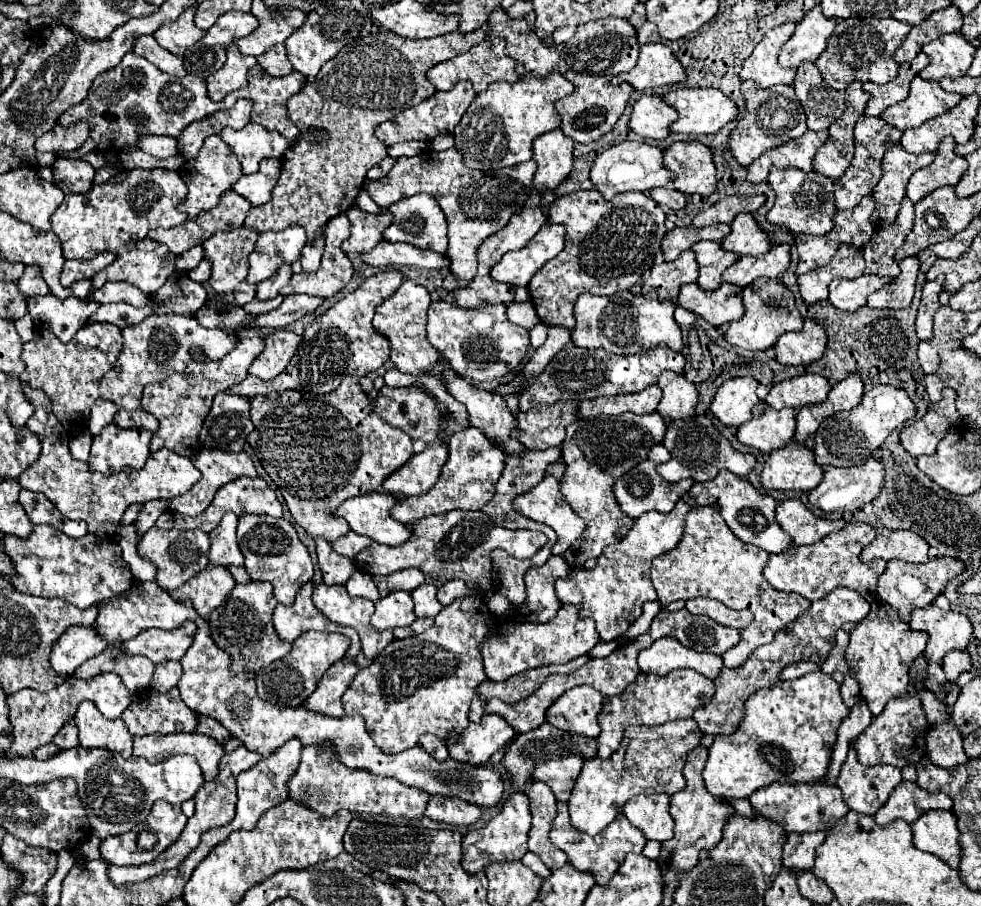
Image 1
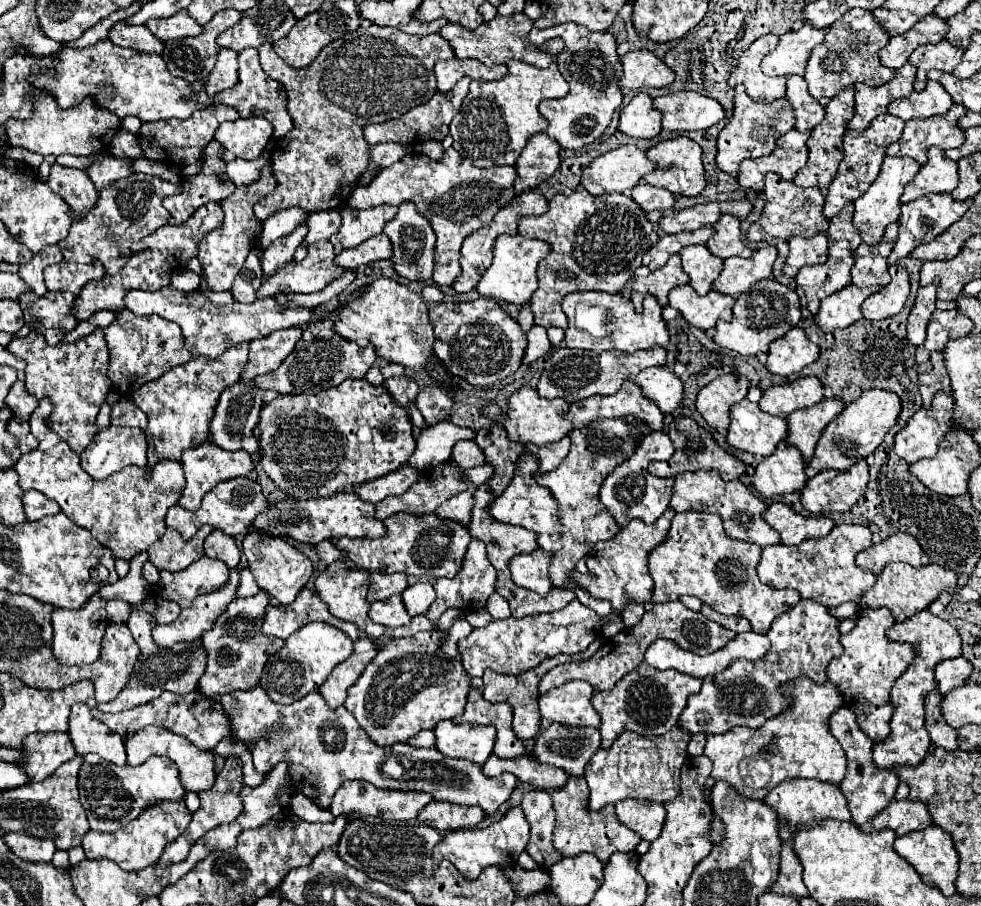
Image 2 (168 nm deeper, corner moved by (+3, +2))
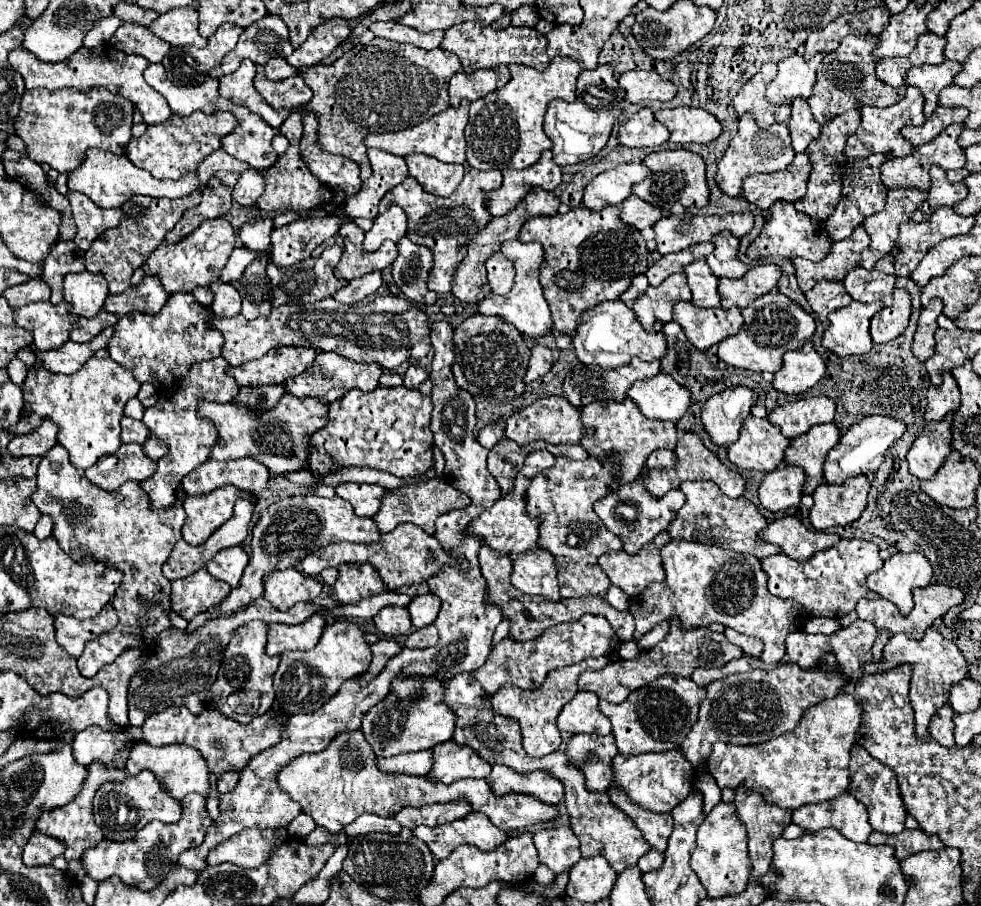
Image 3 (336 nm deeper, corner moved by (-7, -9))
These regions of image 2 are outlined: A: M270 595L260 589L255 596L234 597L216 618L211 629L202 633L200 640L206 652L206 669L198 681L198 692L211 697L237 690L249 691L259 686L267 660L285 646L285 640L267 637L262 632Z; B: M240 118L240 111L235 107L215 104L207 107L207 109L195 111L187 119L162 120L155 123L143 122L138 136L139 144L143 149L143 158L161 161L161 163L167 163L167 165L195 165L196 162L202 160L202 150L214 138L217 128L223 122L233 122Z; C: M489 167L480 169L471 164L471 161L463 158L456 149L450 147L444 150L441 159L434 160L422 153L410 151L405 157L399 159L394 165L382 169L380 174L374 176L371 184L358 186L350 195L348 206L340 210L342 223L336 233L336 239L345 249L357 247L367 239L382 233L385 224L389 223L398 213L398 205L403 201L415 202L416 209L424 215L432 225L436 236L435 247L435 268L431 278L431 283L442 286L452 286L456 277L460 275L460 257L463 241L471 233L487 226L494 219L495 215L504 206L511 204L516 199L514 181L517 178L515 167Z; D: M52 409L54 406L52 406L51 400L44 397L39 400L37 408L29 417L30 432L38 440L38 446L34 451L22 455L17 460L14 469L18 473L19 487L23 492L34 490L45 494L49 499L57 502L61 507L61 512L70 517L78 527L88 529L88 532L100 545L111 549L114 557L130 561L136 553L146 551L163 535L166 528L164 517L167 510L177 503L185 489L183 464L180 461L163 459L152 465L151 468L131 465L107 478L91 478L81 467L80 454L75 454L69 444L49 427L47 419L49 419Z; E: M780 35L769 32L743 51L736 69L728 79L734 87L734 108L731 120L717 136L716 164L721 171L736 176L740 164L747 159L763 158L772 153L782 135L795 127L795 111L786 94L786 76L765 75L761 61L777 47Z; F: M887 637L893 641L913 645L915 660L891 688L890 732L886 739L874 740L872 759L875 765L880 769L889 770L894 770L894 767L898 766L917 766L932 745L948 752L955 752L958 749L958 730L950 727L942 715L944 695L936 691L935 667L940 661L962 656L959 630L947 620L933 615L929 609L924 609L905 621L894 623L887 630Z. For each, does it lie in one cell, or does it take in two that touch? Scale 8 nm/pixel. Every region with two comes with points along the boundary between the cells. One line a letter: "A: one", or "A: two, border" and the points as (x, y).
A: one
B: one
C: two, border (348, 206), (360, 209), (376, 206), (381, 203), (397, 206)
D: one
E: two, border (734, 88), (741, 84), (744, 91), (754, 100), (773, 100), (783, 96)
F: two, border (935, 690), (931, 690), (924, 697), (923, 702), (924, 727), (932, 744)

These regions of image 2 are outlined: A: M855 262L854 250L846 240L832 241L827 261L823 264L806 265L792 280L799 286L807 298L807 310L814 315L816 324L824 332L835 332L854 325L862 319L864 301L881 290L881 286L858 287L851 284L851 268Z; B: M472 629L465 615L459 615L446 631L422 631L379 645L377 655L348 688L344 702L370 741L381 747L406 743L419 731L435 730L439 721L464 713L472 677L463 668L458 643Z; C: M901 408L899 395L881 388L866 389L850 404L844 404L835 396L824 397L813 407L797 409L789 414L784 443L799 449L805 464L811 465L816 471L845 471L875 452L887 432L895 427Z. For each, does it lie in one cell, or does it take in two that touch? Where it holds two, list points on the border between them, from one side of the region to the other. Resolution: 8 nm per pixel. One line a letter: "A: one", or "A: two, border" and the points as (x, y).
A: two, border (850, 284), (828, 295), (813, 314)
B: one
C: two, border (845, 404), (820, 432), (813, 453), (809, 458), (809, 463)

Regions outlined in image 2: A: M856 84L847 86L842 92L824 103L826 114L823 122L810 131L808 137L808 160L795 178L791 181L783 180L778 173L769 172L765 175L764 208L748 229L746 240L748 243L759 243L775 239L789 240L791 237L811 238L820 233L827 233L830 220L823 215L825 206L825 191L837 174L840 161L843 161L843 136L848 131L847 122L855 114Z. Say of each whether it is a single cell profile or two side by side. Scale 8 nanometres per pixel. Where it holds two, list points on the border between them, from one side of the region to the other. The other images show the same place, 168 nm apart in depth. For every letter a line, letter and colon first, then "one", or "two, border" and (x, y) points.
A: two, border (792, 180), (800, 187), (813, 185), (824, 191)

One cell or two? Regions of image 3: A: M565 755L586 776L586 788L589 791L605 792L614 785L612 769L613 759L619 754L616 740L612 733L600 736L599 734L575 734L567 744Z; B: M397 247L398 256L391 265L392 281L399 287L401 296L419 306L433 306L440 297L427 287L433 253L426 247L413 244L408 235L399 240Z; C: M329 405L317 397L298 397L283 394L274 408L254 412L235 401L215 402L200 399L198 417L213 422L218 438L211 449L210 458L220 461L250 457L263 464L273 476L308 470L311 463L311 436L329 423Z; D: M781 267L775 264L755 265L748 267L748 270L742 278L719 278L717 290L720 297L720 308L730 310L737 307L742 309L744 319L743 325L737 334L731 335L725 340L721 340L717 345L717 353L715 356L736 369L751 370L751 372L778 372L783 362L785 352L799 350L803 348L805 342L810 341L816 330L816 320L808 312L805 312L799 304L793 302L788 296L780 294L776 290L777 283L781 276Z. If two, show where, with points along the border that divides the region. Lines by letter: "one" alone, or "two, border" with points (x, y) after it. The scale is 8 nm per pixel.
A: one
B: one
C: one
D: two, border (775, 289), (757, 297), (742, 309)

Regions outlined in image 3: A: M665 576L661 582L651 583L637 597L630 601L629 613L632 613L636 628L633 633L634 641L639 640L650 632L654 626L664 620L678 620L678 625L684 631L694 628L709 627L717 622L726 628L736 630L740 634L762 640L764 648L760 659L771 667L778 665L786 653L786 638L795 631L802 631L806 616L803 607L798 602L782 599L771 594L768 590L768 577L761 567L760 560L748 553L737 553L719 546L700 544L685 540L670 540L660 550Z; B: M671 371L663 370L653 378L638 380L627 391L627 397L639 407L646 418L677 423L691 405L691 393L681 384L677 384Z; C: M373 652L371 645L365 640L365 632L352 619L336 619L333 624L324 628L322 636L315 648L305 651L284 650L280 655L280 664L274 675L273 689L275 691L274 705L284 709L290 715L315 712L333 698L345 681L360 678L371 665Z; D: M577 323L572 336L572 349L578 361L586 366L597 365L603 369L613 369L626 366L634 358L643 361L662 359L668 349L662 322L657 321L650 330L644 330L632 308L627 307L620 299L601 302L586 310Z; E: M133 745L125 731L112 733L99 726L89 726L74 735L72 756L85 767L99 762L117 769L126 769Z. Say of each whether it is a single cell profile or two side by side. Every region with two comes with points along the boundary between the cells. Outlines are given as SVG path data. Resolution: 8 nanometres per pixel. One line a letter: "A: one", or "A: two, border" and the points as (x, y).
A: one
B: one
C: one
D: one
E: one

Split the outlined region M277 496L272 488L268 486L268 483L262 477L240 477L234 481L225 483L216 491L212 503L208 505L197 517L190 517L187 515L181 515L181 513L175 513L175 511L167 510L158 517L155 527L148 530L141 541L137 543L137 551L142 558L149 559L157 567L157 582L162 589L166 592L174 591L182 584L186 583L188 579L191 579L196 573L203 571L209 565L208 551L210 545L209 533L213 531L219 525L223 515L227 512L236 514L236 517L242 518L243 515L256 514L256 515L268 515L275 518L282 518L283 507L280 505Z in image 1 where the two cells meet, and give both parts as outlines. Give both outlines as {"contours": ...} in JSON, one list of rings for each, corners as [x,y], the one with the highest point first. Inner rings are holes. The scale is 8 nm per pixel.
{"contours":[[[[244,476],[222,485],[222,487],[216,491],[216,494],[214,494],[212,503],[210,503],[208,508],[197,517],[181,515],[181,513],[175,513],[175,511],[167,510],[158,517],[155,526],[168,530],[200,529],[206,533],[211,533],[211,531],[219,525],[223,515],[227,512],[232,512],[239,518],[242,518],[243,515],[249,514],[268,515],[275,518],[282,518],[283,507],[280,504],[281,503],[278,501],[274,491],[268,486],[268,483],[262,477],[257,476],[252,478]]],[[[152,527],[141,541],[137,543],[137,551],[142,558],[149,559],[157,567],[157,582],[166,592],[174,591],[186,583],[196,573],[203,571],[209,565],[208,551],[210,545],[209,533],[200,529],[161,529]]]]}

